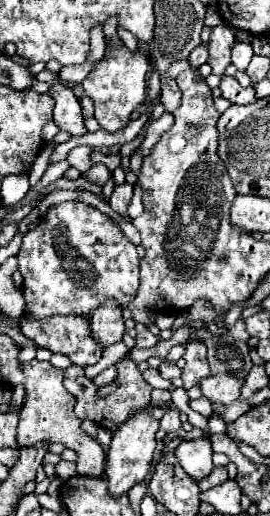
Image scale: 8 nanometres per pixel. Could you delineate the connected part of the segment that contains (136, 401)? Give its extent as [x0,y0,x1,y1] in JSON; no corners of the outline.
[63,360,151,430]

